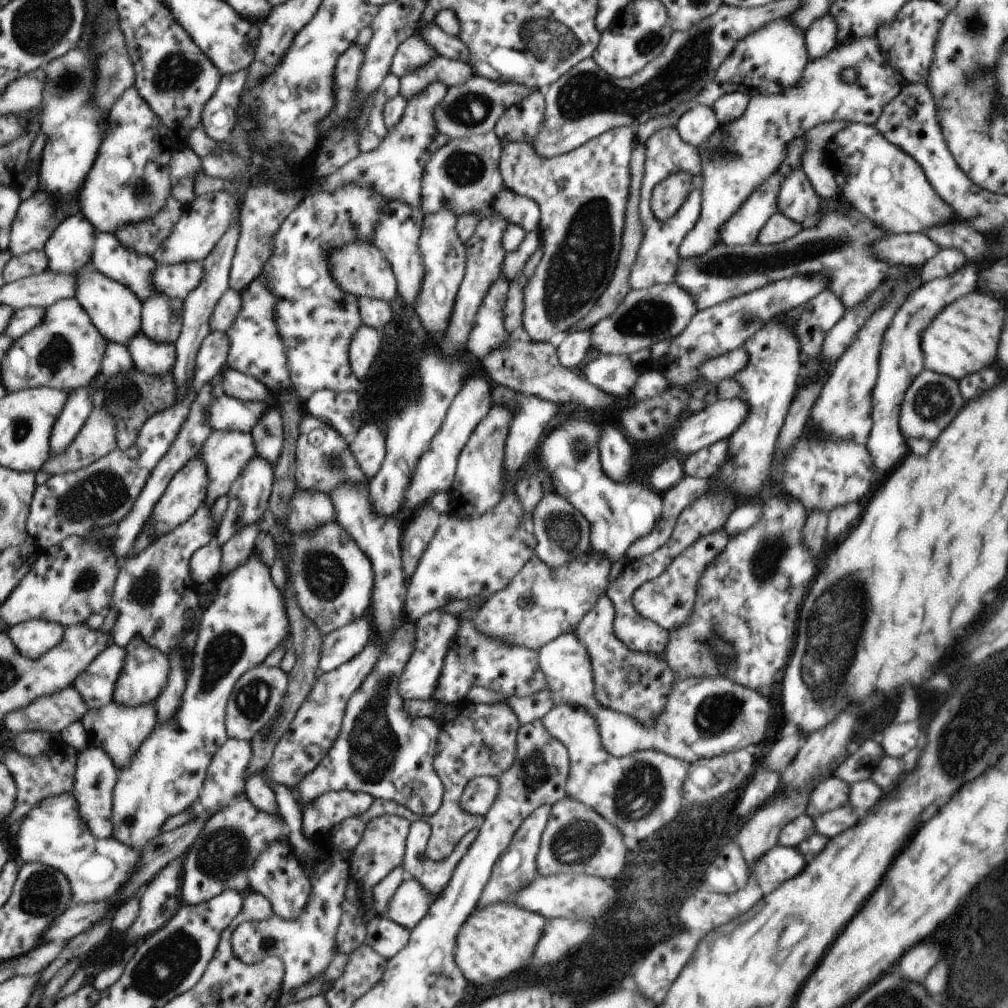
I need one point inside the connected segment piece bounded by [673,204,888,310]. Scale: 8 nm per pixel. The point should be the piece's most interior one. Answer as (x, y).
(839, 247)

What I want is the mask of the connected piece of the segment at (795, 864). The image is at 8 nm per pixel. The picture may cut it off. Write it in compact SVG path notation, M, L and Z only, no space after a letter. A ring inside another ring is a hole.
M774 848L767 852L750 869L754 882L762 886L762 892L768 894L778 888L782 882L800 874L806 866L804 856L796 848Z

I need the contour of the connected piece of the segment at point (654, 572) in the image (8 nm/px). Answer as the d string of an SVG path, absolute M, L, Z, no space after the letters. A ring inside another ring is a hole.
M786 316L773 319L742 346L749 352L750 360L733 378L742 385L740 397L747 402L749 411L741 427L728 439L729 459L709 480L711 489L678 515L670 538L657 551L642 556L641 559L625 561L620 574L607 588L605 595L615 608L614 634L631 651L660 656L669 643L669 630L636 612L631 601L634 591L646 581L660 576L678 555L692 547L701 537L722 530L733 510L748 503L749 499L754 499L770 481L775 444L788 408L799 389L802 366L794 326L790 327L787 320Z

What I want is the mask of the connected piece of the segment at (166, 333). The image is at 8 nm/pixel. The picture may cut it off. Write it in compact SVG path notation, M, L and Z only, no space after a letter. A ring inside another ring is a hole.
M164 293L154 294L144 304L141 332L158 344L175 345L183 325L183 302Z

